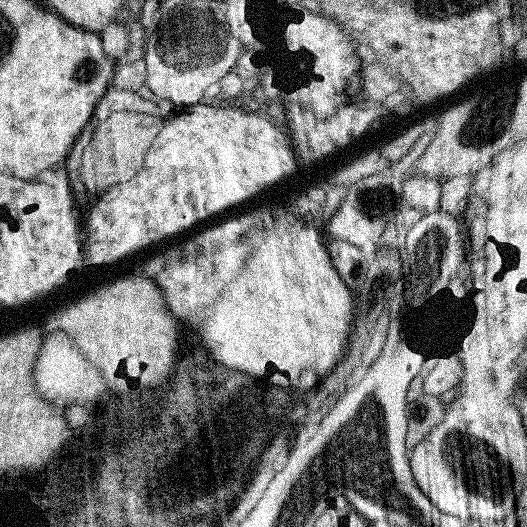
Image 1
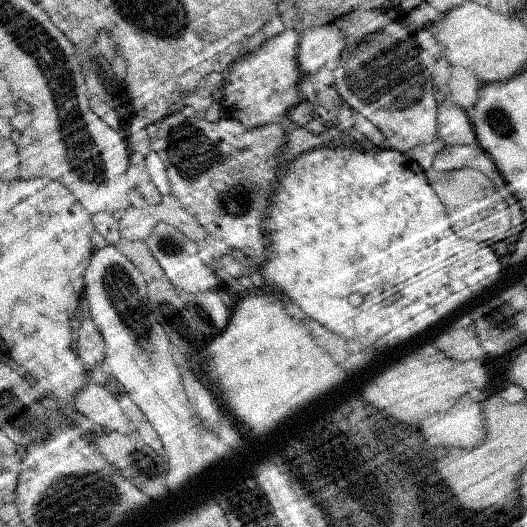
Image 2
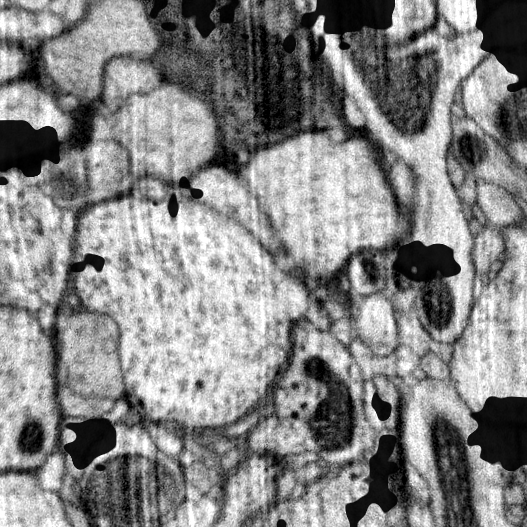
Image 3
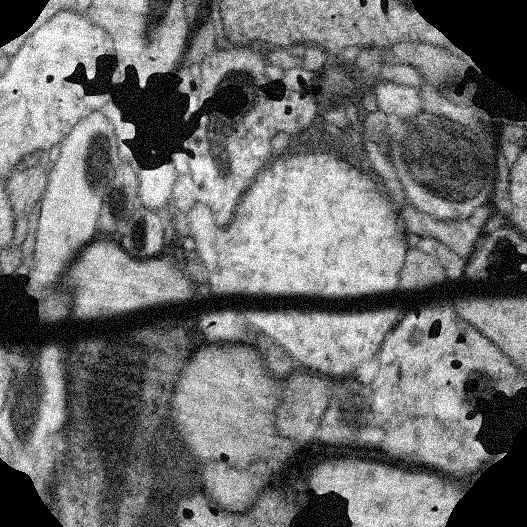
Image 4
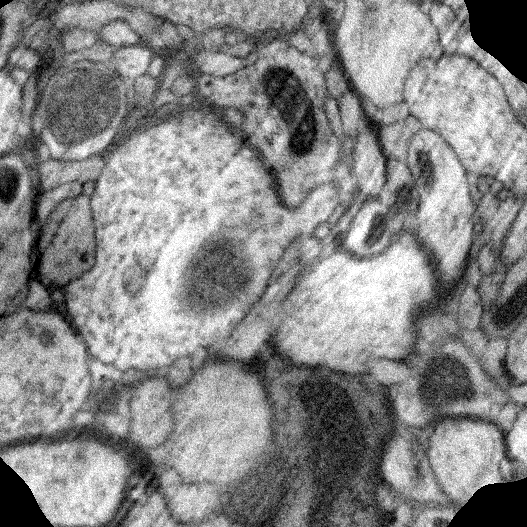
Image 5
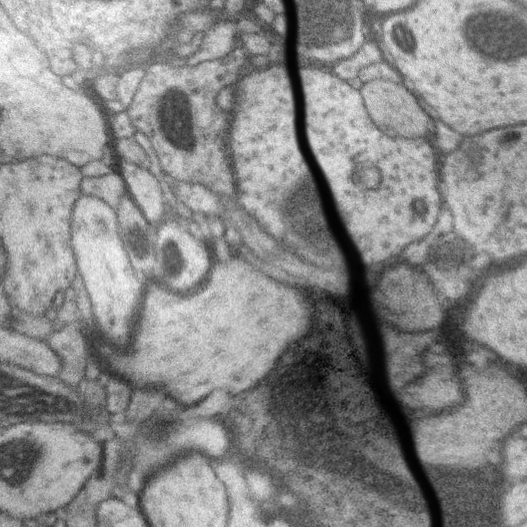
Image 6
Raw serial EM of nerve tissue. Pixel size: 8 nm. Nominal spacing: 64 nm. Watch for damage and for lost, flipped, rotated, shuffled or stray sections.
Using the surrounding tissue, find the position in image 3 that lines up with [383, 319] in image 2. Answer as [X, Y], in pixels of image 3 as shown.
[190, 238]

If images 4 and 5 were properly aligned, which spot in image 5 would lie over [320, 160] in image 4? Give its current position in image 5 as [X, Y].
[181, 130]

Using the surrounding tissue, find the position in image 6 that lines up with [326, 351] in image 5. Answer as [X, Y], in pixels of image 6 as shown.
[273, 347]

